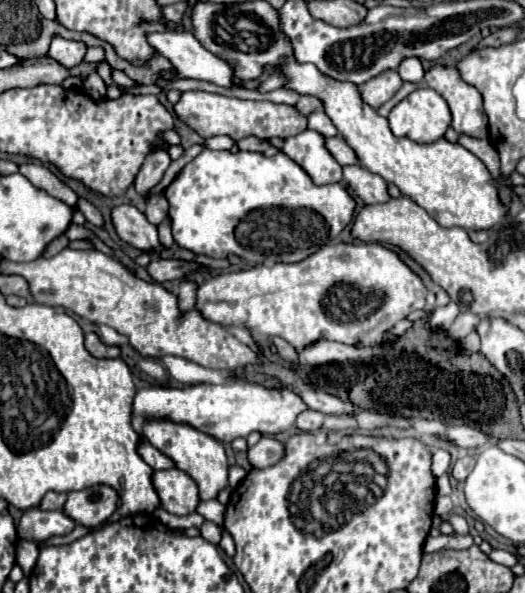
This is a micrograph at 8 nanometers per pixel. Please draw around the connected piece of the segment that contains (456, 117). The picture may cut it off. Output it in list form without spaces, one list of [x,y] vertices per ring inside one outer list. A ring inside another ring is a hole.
[[[434,62],[426,70],[424,80],[448,102],[452,112],[452,128],[458,134],[486,138],[488,120],[482,106],[482,94],[474,86],[466,84],[454,66]]]

